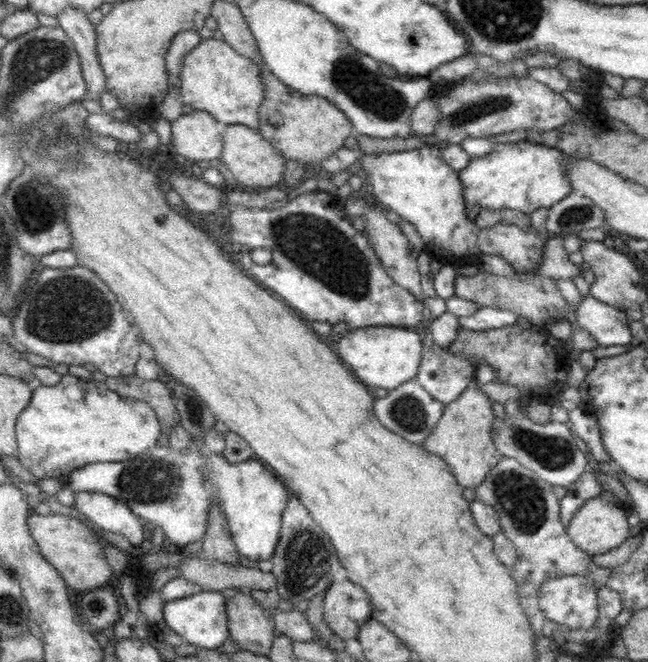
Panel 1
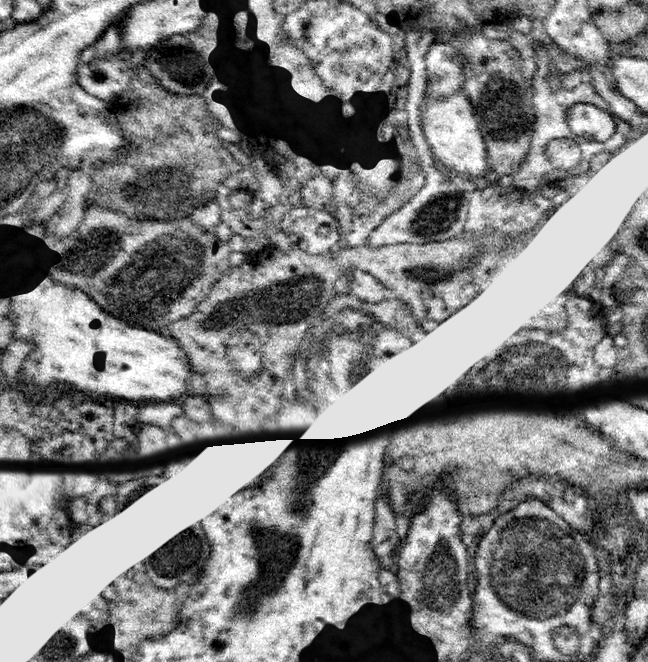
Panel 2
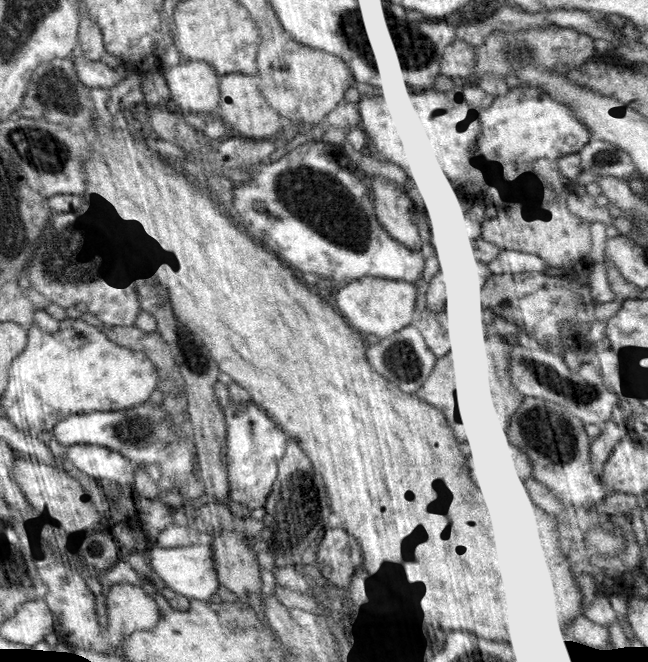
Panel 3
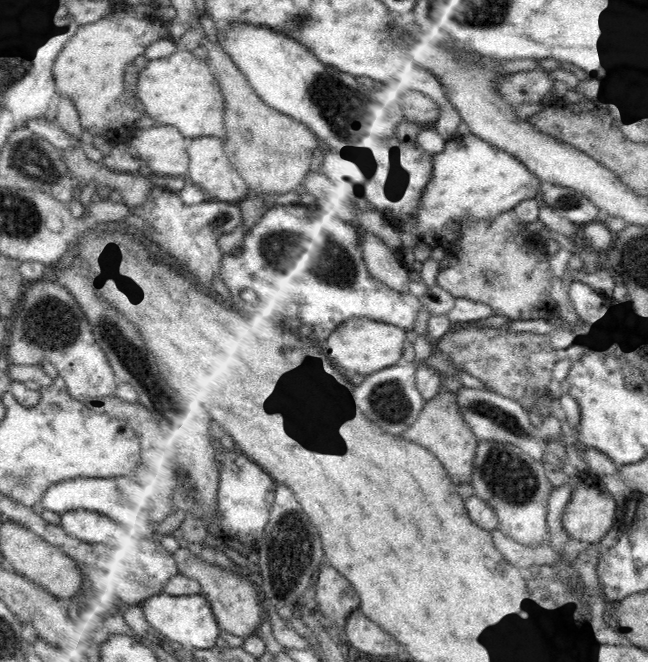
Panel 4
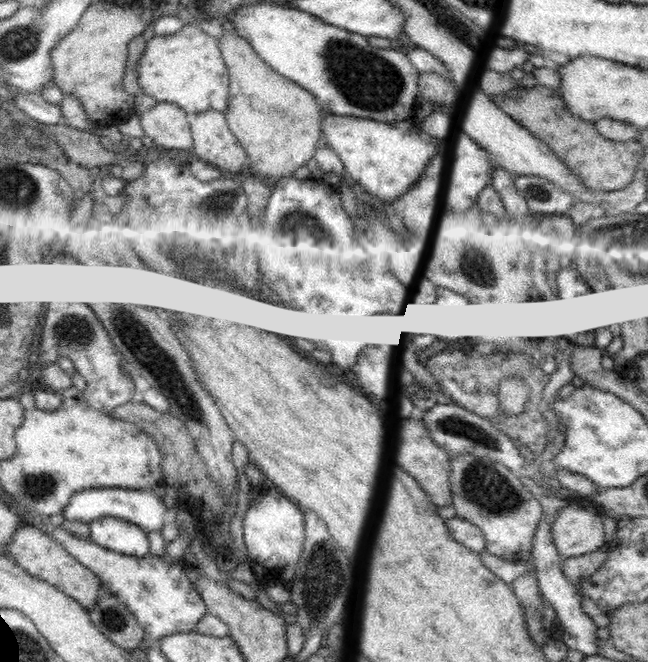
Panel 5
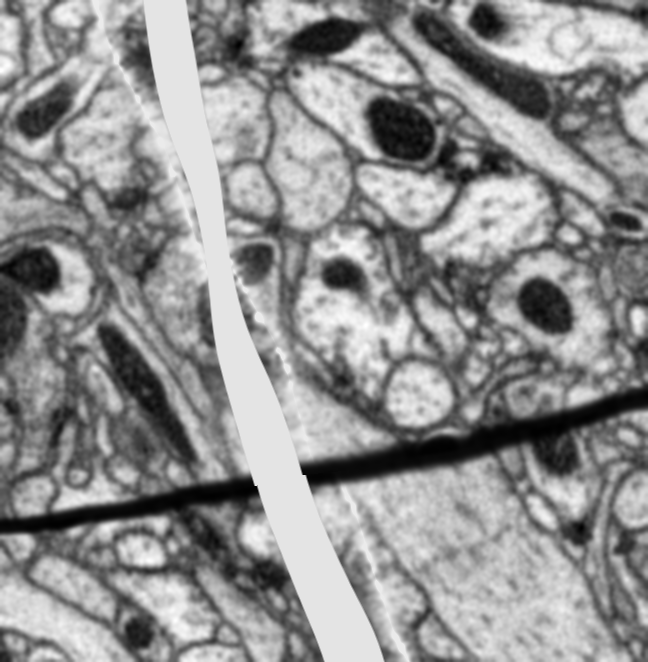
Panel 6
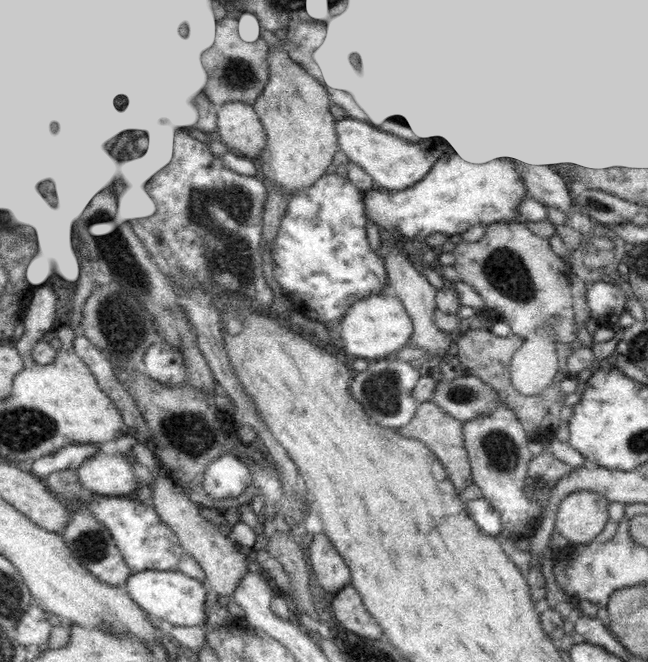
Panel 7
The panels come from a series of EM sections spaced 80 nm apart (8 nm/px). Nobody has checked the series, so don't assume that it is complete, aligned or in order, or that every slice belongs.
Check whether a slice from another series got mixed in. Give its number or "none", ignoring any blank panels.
2

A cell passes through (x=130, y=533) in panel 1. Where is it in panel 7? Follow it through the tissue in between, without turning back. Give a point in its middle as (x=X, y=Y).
(x=108, y=475)

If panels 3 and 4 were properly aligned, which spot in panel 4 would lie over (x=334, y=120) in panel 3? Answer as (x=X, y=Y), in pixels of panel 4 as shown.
(x=306, y=181)

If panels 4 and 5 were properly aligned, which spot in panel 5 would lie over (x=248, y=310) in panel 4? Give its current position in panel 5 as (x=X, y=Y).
(x=277, y=293)

